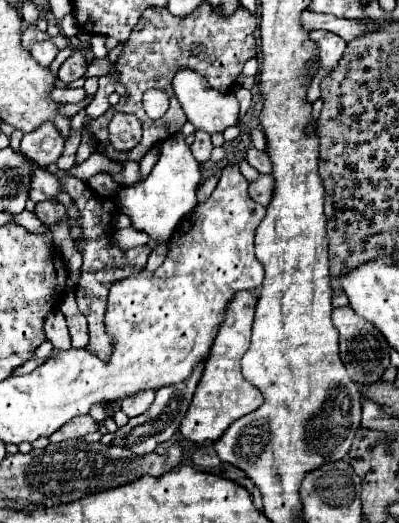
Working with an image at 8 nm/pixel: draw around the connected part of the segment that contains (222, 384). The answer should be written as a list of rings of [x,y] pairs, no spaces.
[[[240,291],[236,299],[232,299],[232,307],[228,307],[228,315],[220,325],[216,335],[216,343],[210,349],[208,361],[204,365],[204,375],[196,387],[194,399],[188,407],[184,421],[180,423],[180,435],[192,445],[204,445],[204,441],[218,441],[220,435],[242,415],[258,409],[264,401],[260,391],[252,387],[240,373],[240,359],[250,347],[252,321],[256,307],[256,291]]]

